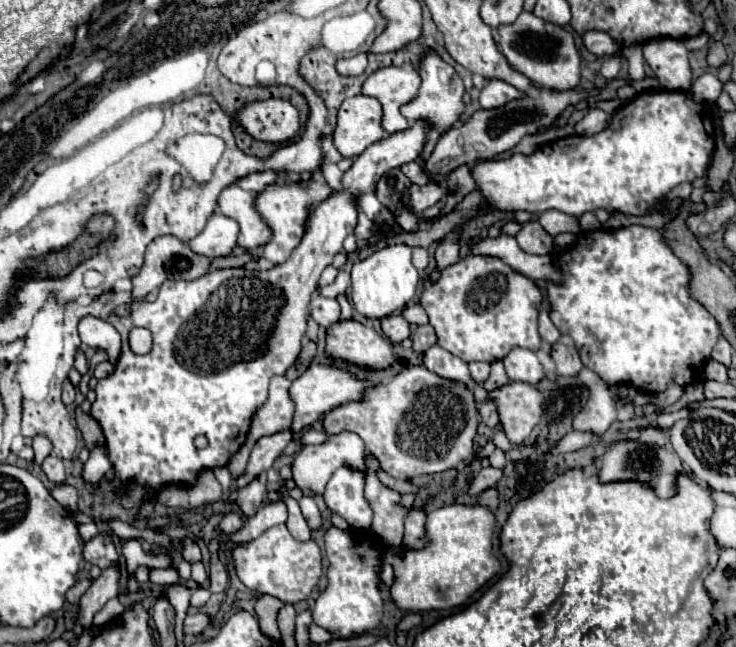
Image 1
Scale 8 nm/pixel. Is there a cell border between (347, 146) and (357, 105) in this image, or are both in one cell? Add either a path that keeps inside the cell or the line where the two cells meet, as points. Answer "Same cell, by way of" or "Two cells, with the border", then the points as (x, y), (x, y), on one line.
Same cell, by way of (359, 119)

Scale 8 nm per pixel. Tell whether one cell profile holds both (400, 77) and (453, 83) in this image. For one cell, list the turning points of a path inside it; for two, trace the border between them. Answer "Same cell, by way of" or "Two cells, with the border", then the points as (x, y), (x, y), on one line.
Two cells, with the border (410, 124), (402, 116), (400, 108), (410, 100), (414, 100), (420, 89), (421, 78), (414, 66)

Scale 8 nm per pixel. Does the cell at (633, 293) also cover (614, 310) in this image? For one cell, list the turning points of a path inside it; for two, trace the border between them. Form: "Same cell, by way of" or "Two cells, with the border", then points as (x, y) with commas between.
Same cell, by way of (627, 305)

